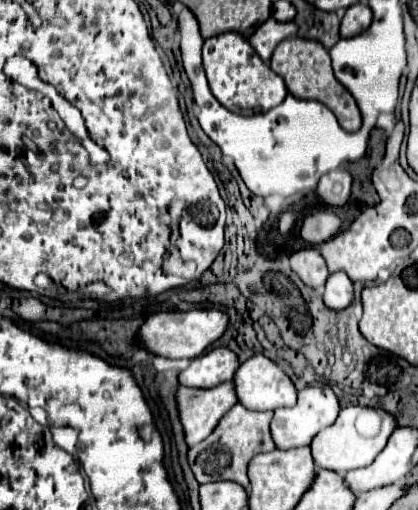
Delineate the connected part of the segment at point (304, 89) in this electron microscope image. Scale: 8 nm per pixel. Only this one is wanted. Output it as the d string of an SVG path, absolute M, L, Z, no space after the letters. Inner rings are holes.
M299 36L283 39L277 45L277 49L273 51L271 69L285 81L287 91L293 97L315 99L315 101L321 101L323 105L327 105L345 131L357 131L361 127L359 107L357 107L353 95L335 79L333 69L331 69L331 57L321 43Z

